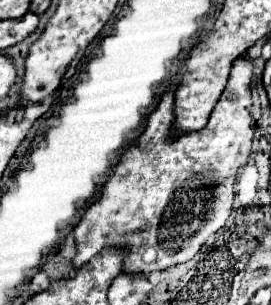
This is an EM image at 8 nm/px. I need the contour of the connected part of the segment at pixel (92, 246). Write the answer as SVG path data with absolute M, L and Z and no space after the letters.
M248 55L238 57L232 63L230 79L226 89L222 91L208 125L200 131L190 133L176 133L174 131L174 93L178 83L172 83L168 93L162 95L158 107L148 117L148 127L140 135L138 143L130 147L118 161L114 173L108 177L102 189L100 201L92 203L80 223L74 229L76 249L78 255L74 257L74 265L80 267L82 263L88 263L102 247L130 247L128 257L124 259L124 273L152 273L158 269L166 269L184 261L190 261L198 251L200 245L206 243L208 235L218 231L226 225L228 215L232 213L232 201L234 201L234 183L236 173L240 167L246 165L250 153L252 153L252 93L250 93L250 81L252 81L252 69L254 63L248 59Z

